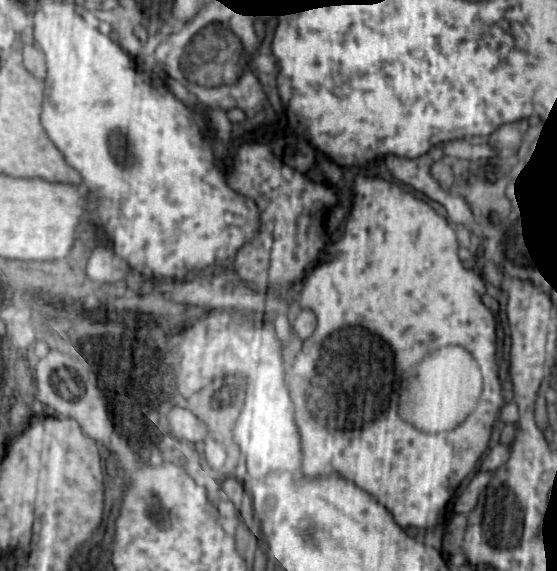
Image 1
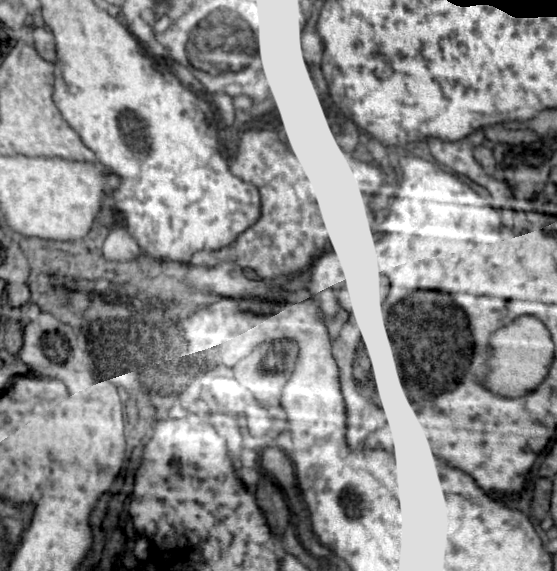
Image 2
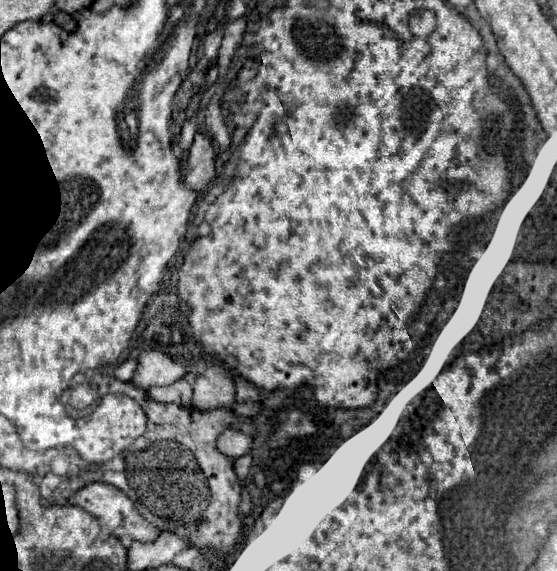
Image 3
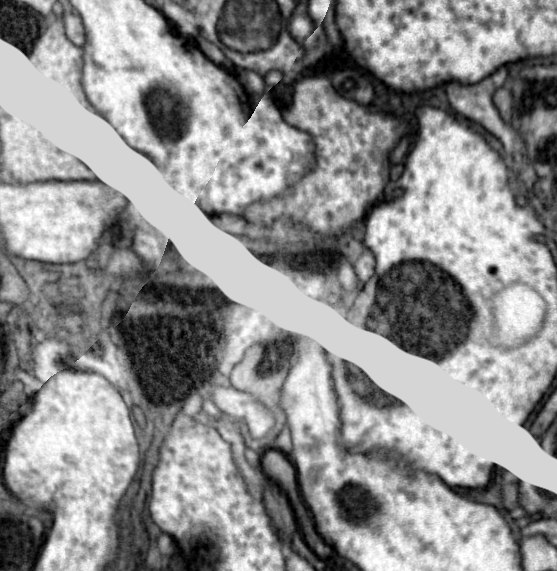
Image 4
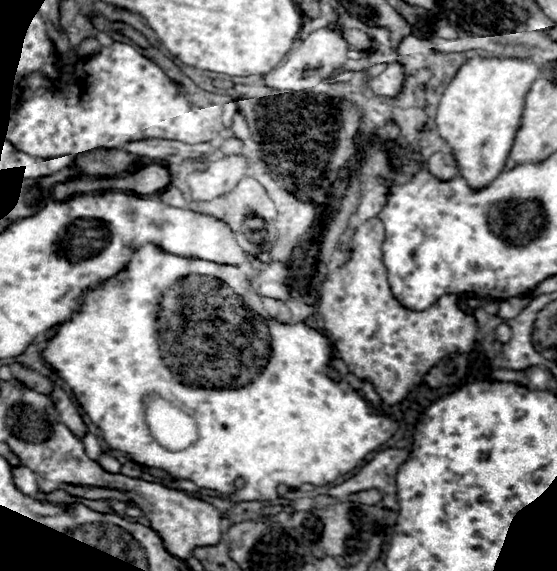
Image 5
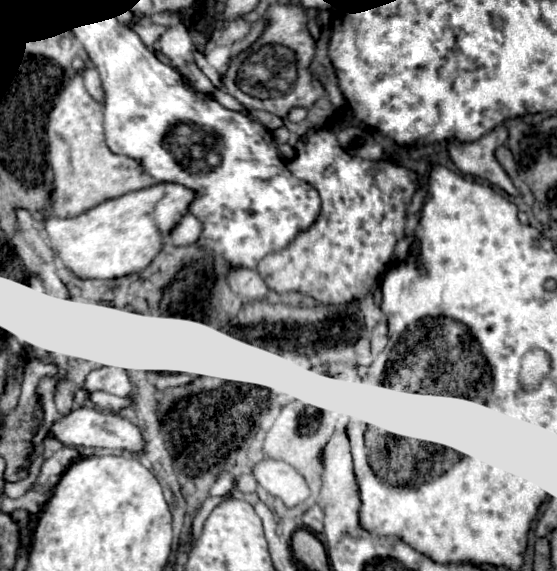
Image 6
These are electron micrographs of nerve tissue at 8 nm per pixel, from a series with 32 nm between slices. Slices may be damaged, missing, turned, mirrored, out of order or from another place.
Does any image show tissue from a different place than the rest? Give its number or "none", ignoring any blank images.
3

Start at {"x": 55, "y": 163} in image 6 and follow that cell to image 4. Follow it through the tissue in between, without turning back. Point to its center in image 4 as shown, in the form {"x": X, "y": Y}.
{"x": 32, "y": 152}

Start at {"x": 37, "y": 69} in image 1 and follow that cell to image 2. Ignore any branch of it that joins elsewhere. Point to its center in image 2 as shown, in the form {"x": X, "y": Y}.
{"x": 44, "y": 43}

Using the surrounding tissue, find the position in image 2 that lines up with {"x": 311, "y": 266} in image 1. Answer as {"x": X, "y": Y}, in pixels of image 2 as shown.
{"x": 317, "y": 253}

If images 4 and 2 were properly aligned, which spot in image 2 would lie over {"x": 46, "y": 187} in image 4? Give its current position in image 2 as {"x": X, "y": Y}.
{"x": 49, "y": 164}

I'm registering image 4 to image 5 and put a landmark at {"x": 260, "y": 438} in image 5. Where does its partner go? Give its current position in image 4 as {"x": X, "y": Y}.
{"x": 484, "y": 238}

